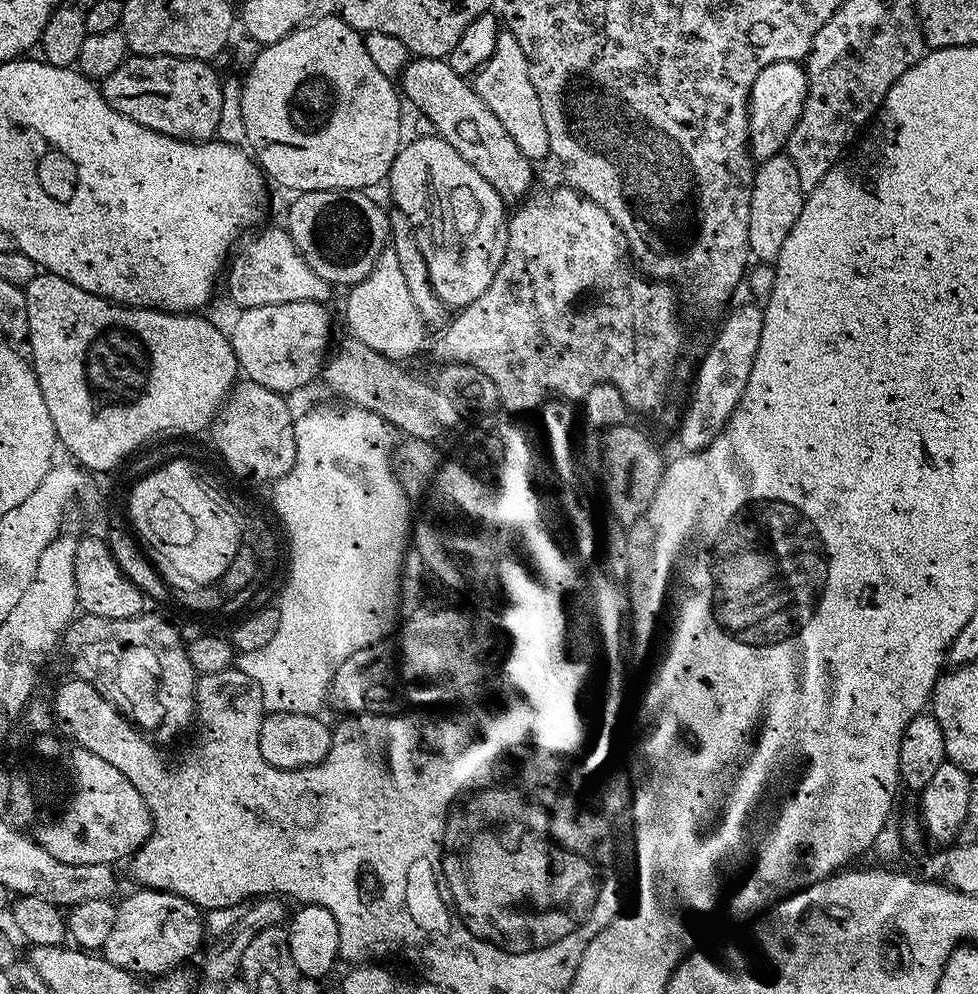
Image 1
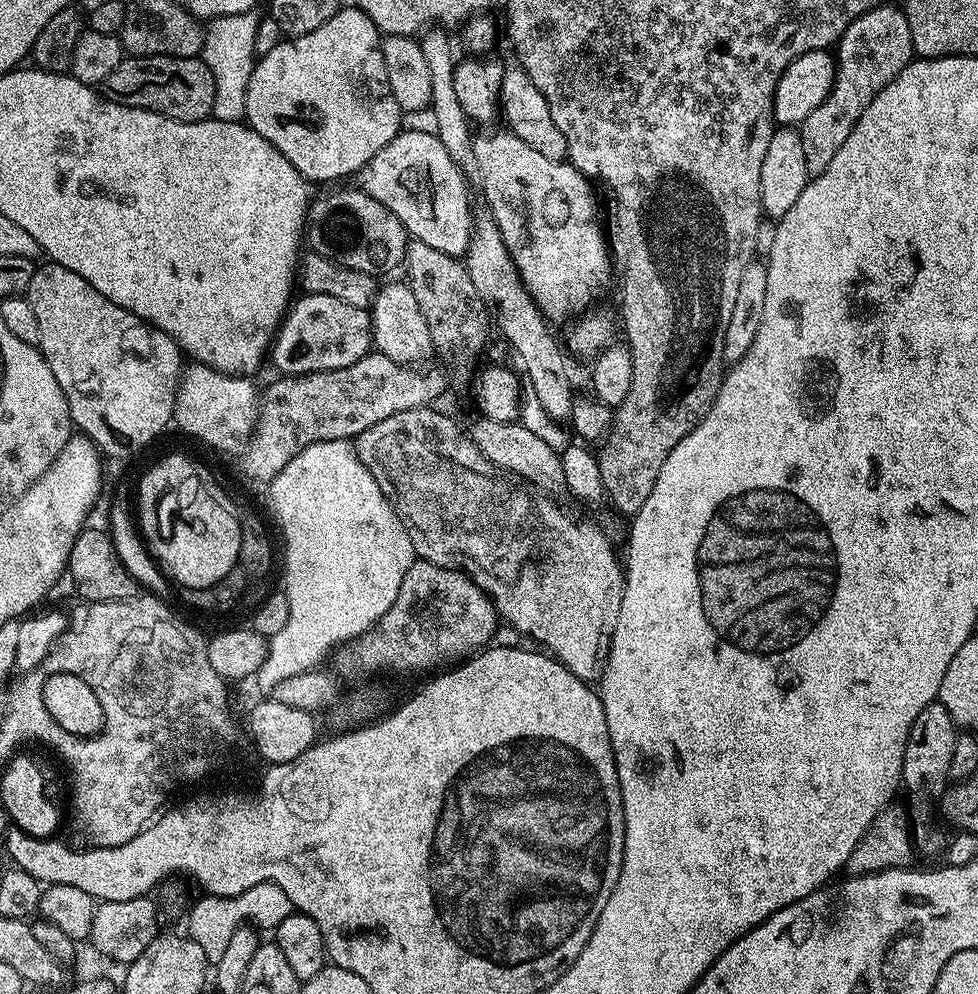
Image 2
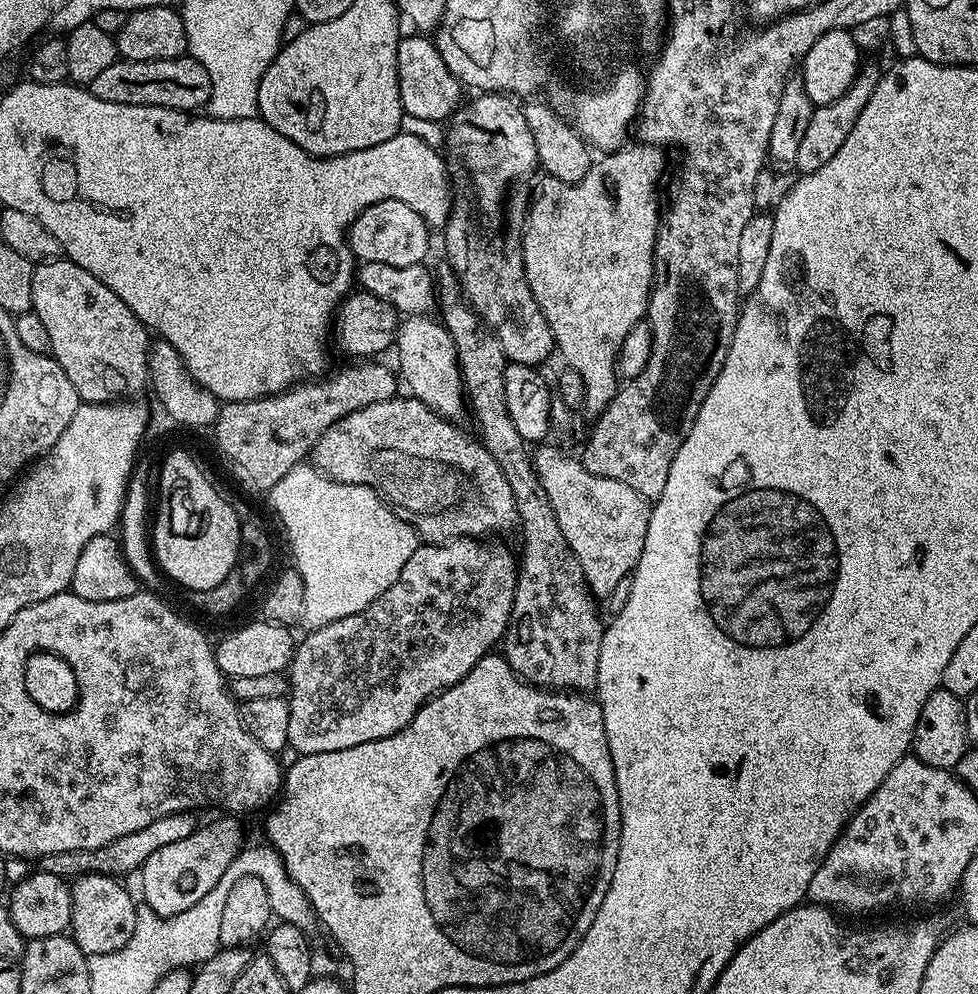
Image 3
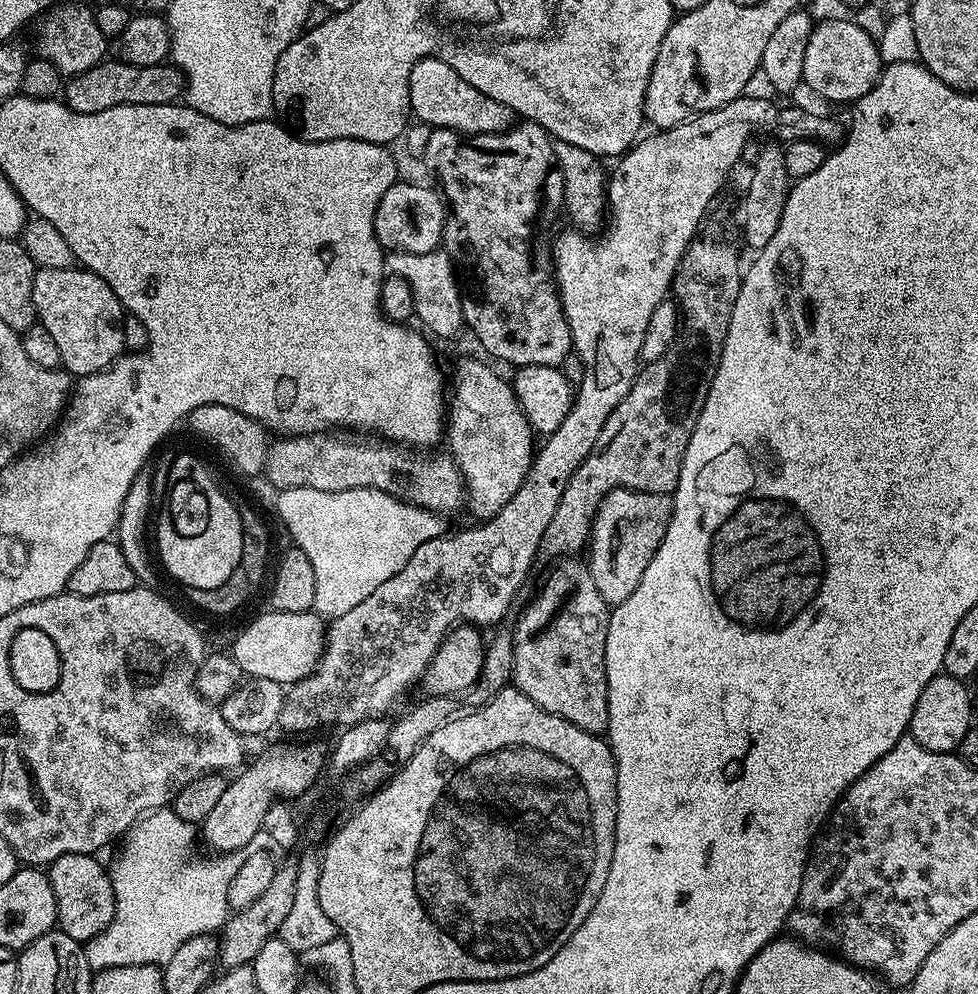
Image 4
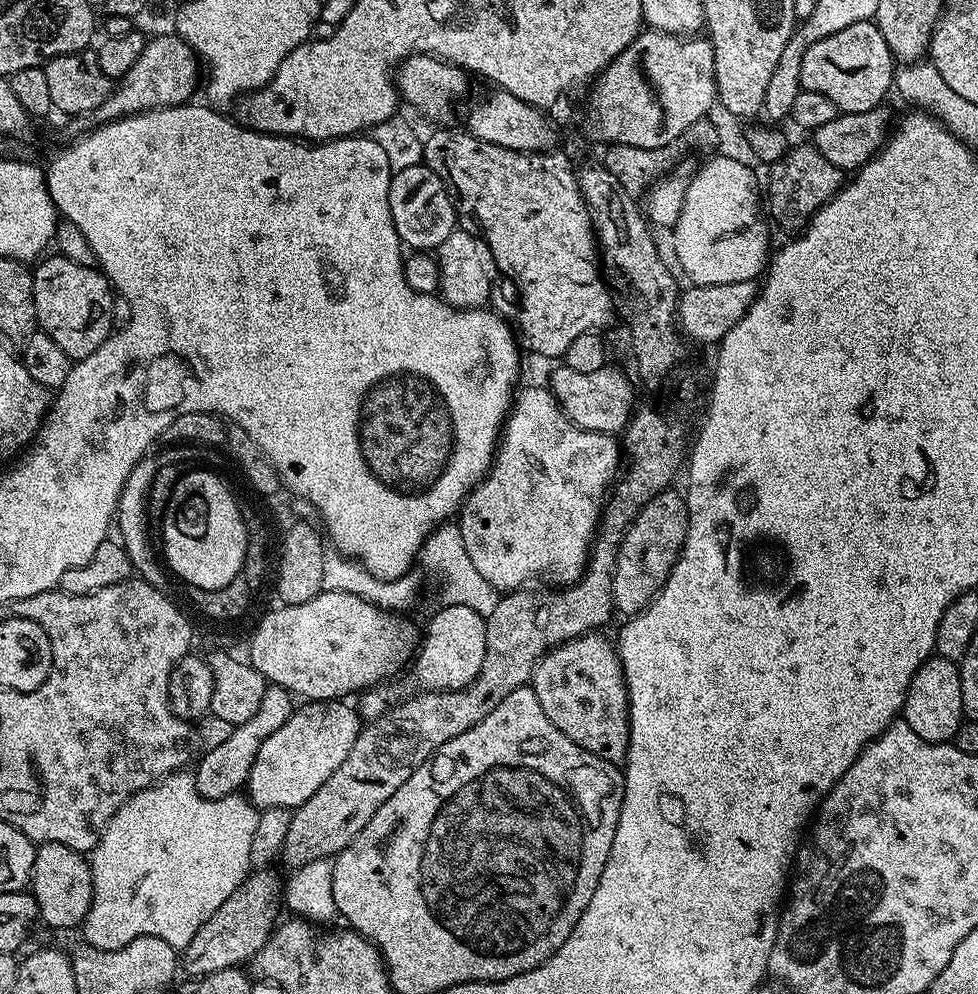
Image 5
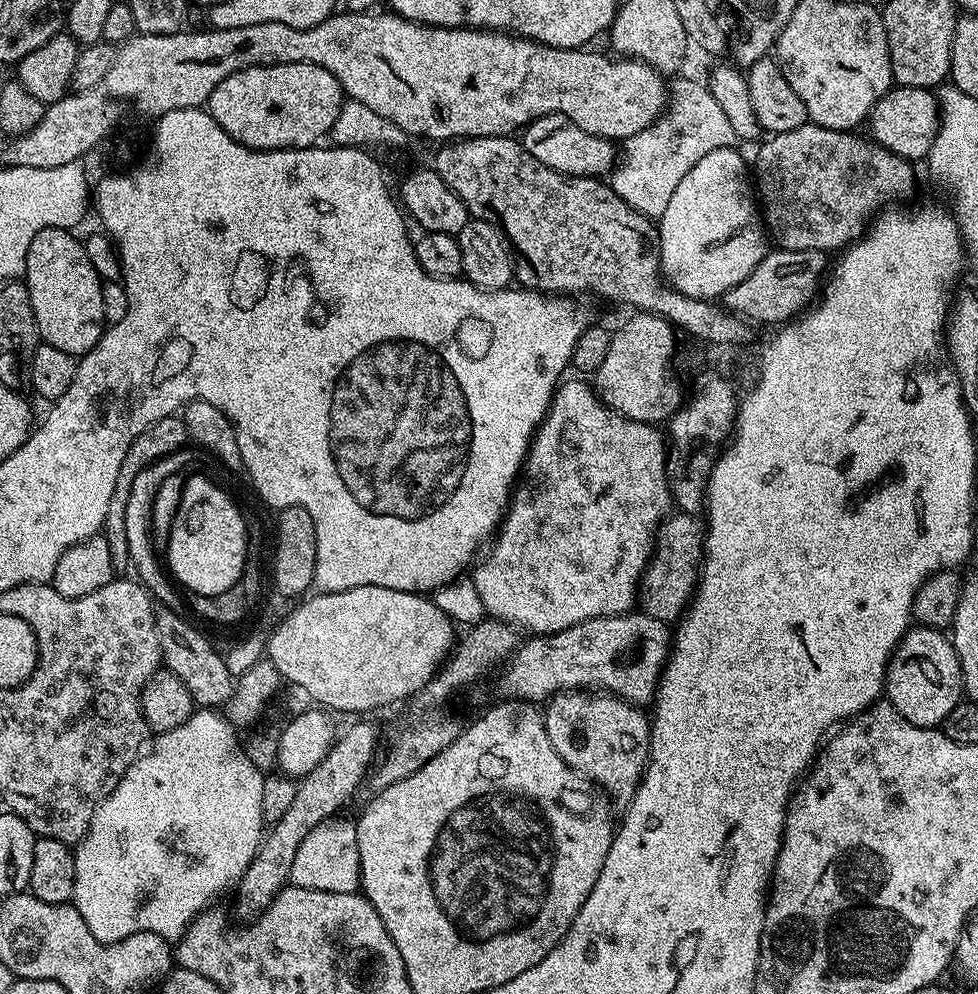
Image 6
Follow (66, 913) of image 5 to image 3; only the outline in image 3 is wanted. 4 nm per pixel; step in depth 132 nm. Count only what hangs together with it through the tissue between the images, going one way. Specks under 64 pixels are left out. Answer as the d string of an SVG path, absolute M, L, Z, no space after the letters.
M90 872L75 877L71 885L72 890L72 927L70 935L72 941L84 951L85 956L94 954L110 954L114 950L122 950L126 942L130 942L130 934L134 934L136 921L137 901L132 901L132 896L123 888L121 881L114 876L104 876L101 873Z

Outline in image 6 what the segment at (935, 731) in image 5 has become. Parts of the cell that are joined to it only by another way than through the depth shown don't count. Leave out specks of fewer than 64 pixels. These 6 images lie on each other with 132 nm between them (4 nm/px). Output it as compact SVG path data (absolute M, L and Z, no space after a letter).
M909 627L888 661L884 692L887 703L898 710L901 720L919 728L943 725L946 714L950 714L962 699L960 663L951 639L938 628Z

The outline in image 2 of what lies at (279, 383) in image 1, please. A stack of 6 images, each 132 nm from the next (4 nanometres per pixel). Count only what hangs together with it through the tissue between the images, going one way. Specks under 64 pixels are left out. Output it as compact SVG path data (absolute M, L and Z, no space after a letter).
M304 294L301 300L289 307L278 325L278 331L270 344L272 364L285 376L305 376L311 372L329 372L342 366L350 366L367 356L372 343L372 320L369 309L349 306L339 298L330 298L330 294Z

